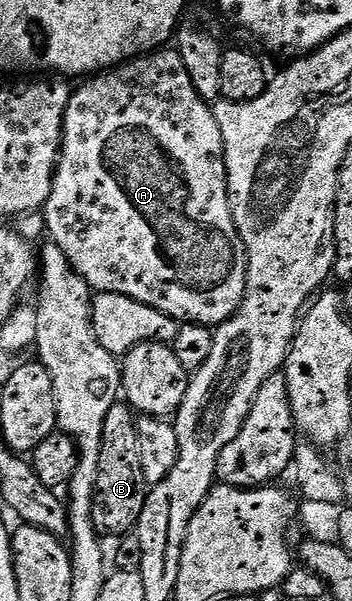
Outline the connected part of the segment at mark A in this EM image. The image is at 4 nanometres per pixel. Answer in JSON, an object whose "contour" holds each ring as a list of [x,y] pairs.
{"contour":[[[166,49],[131,58],[117,67],[103,70],[87,78],[83,82],[86,84],[71,94],[62,126],[62,153],[58,157],[58,167],[54,170],[52,193],[44,208],[46,231],[49,238],[56,245],[60,245],[60,249],[64,249],[70,264],[86,278],[95,292],[111,291],[127,295],[160,313],[169,315],[175,321],[202,323],[205,327],[213,328],[231,319],[246,296],[246,250],[236,229],[236,221],[232,217],[220,125],[216,121],[211,104],[203,100],[193,87],[192,77],[189,76],[177,50],[162,50]]]}

